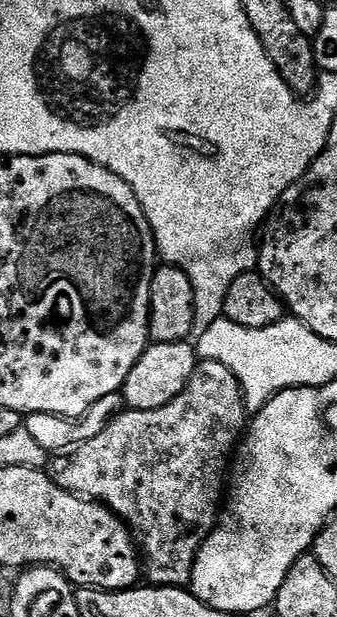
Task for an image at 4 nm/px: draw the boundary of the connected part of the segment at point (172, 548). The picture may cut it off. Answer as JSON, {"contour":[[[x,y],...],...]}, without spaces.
{"contour":[[[205,359],[196,366],[189,385],[169,405],[148,411],[124,410],[97,437],[89,437],[89,441],[56,454],[50,460],[49,474],[61,489],[92,503],[102,503],[131,528],[145,564],[148,584],[186,588],[197,553],[221,518],[235,446],[238,443],[240,446],[248,427],[249,412],[237,377],[225,365]]]}

